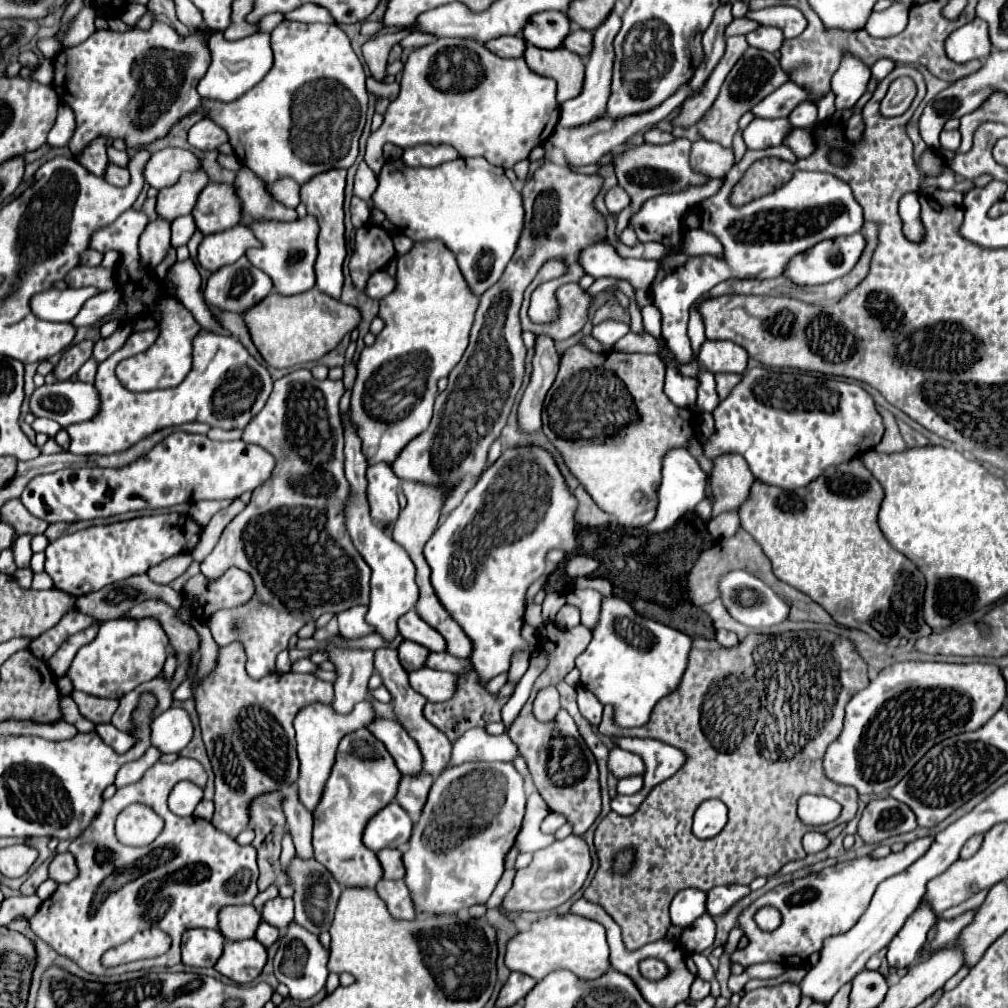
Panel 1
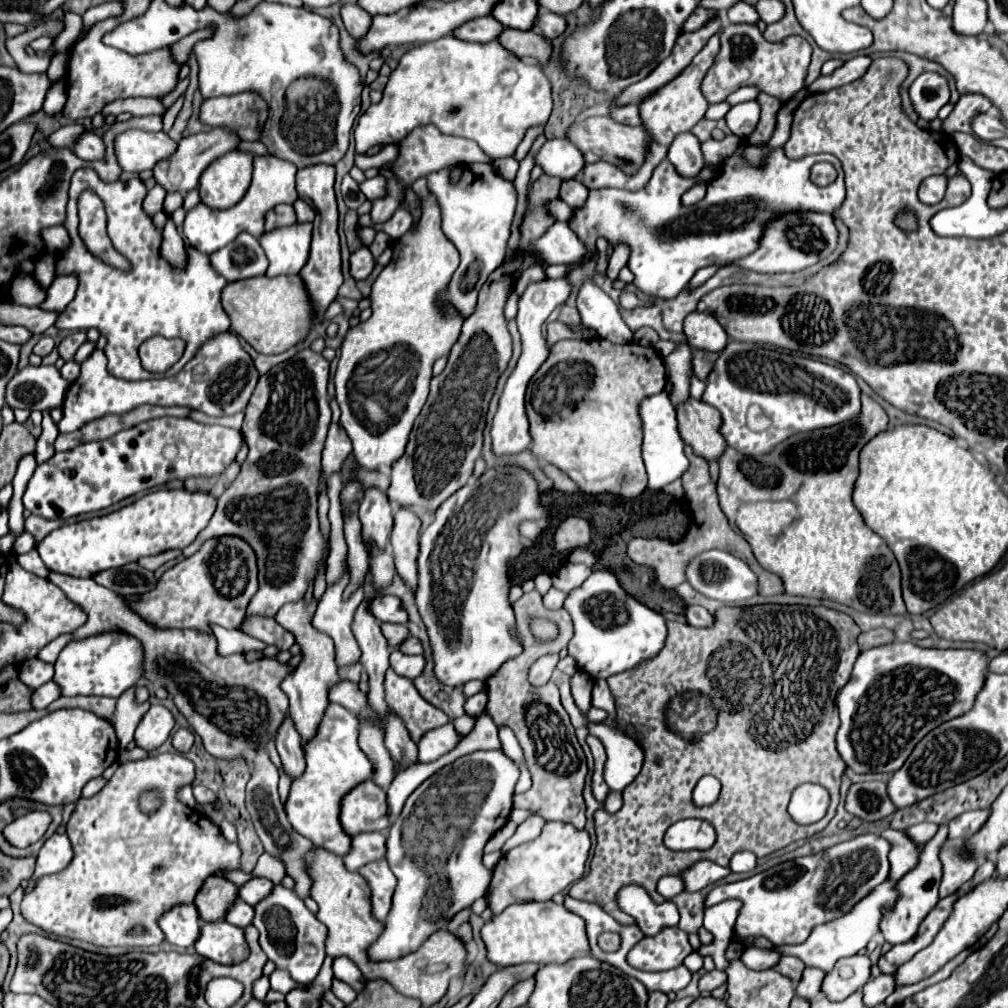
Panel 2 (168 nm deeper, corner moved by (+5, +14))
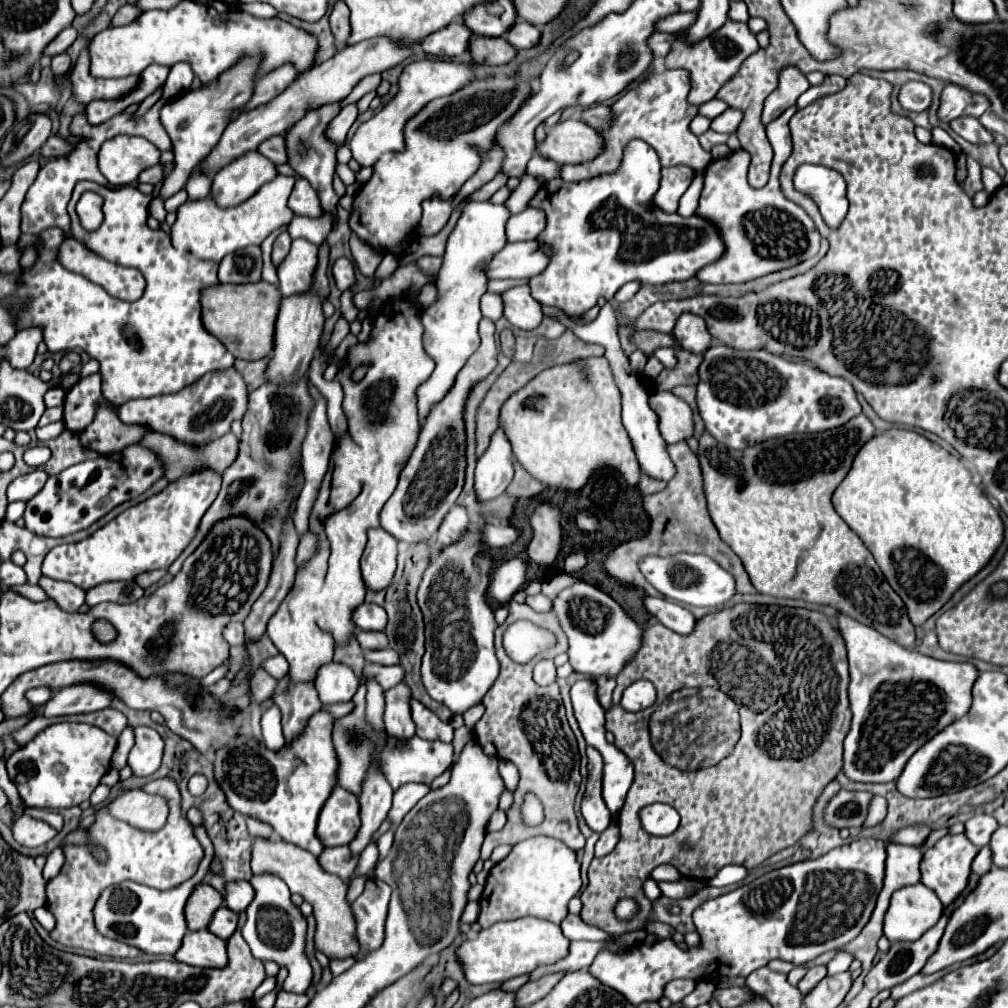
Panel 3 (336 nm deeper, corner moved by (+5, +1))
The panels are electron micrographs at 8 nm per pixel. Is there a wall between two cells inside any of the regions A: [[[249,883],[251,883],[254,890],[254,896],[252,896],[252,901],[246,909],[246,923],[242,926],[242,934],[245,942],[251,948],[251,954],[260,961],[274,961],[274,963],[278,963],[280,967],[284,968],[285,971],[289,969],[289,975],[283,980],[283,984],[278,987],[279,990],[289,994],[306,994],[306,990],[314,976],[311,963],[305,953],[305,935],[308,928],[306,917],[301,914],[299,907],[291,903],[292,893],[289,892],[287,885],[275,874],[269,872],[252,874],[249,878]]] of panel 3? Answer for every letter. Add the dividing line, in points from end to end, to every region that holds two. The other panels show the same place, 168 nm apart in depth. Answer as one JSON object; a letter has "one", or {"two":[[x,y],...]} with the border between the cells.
{"A":"one"}

